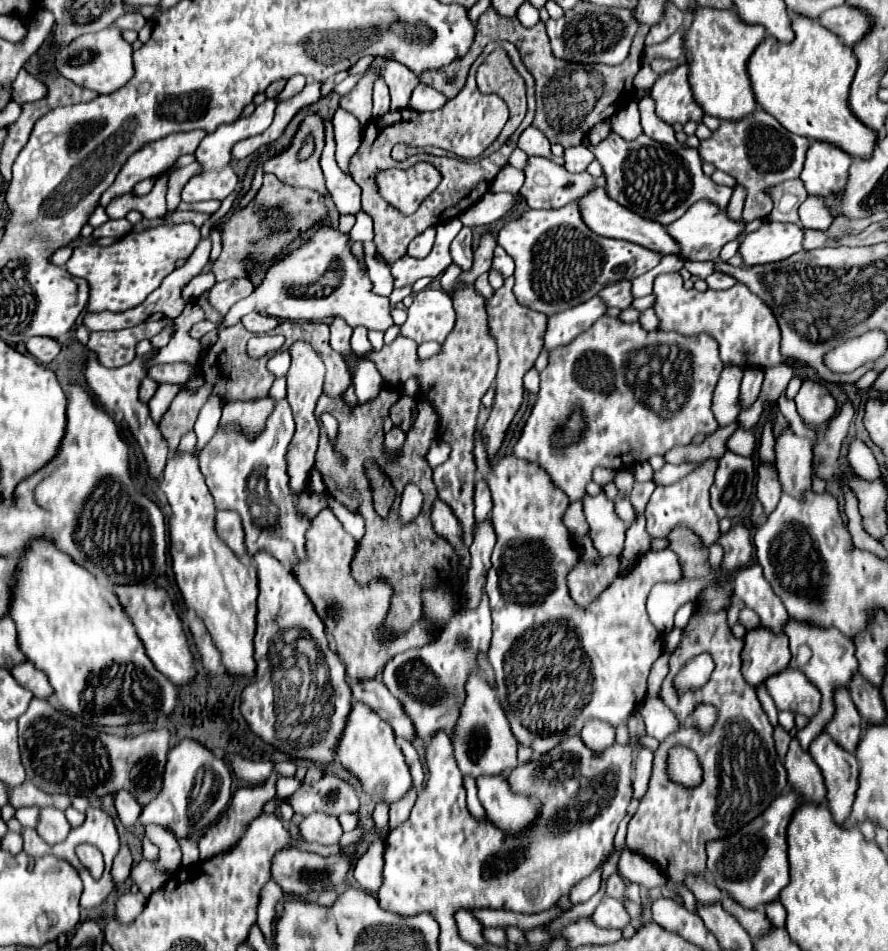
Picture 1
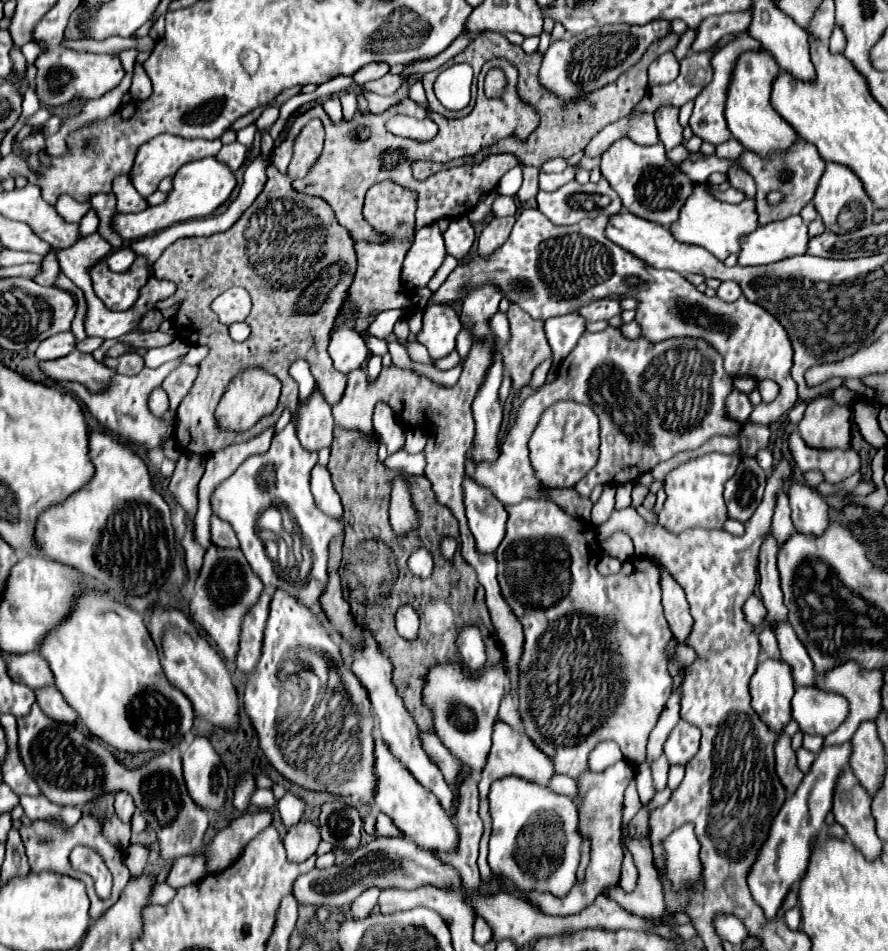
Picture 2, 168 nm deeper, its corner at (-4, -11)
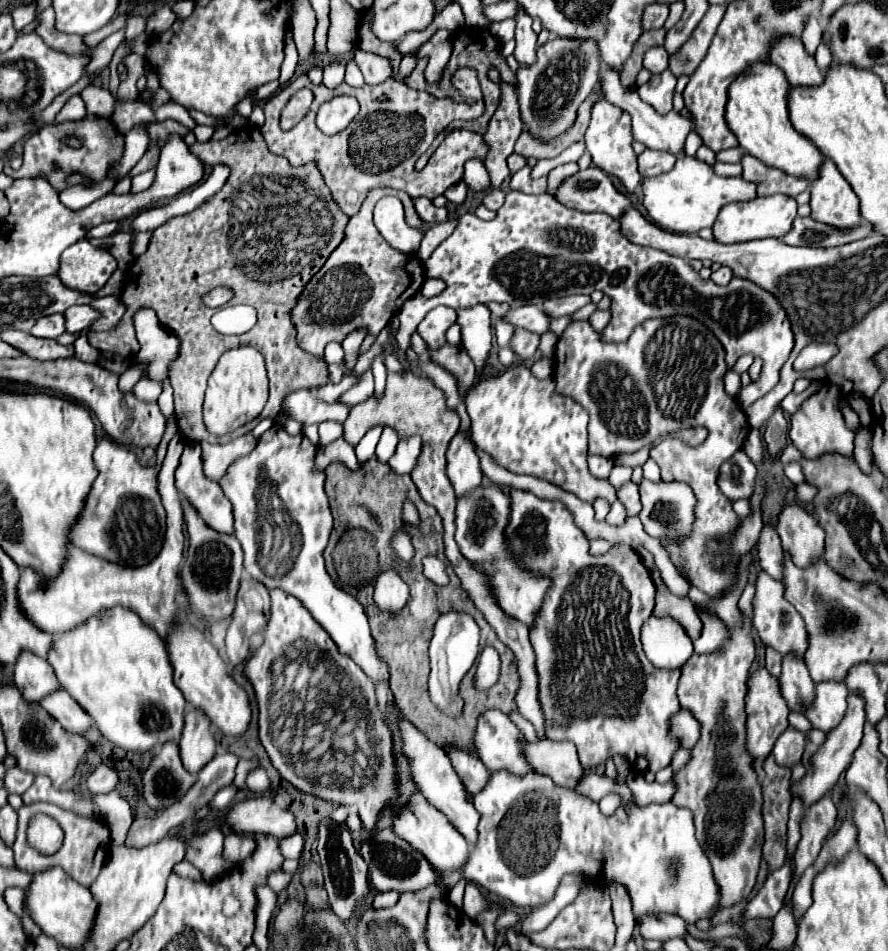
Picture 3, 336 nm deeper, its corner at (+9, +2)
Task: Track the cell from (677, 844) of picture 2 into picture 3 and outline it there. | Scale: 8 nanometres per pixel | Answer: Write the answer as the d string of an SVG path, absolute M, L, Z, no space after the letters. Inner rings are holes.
M507 770L495 772L485 790L475 794L475 808L481 812L479 842L471 850L471 858L461 876L505 902L521 908L545 906L555 896L561 878L577 872L589 880L605 882L607 876L607 884L623 884L631 896L633 914L637 920L645 914L667 912L695 924L701 918L711 920L717 914L719 886L715 882L711 862L695 838L693 814L687 808L673 806L671 802L647 806L631 802L621 804L611 816L605 816L599 812L597 802L577 794L575 790L557 786L543 774L527 774L517 778ZM529 814L531 822L511 822L513 818L525 818Z

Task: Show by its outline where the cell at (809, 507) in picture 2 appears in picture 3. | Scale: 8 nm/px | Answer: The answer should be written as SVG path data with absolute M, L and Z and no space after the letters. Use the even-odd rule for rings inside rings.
M787 504L779 516L779 524L777 524L777 534L781 538L781 546L787 554L791 554L791 560L795 562L795 566L803 568L807 564L813 564L817 560L823 558L823 540L825 540L825 530L821 526L817 526L815 516L811 516L803 506L799 504Z

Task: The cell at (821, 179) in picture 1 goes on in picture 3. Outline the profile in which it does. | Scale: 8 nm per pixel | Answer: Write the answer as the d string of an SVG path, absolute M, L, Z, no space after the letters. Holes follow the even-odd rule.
M831 160L823 162L819 178L811 184L811 210L811 216L817 222L843 230L863 222L859 198Z

